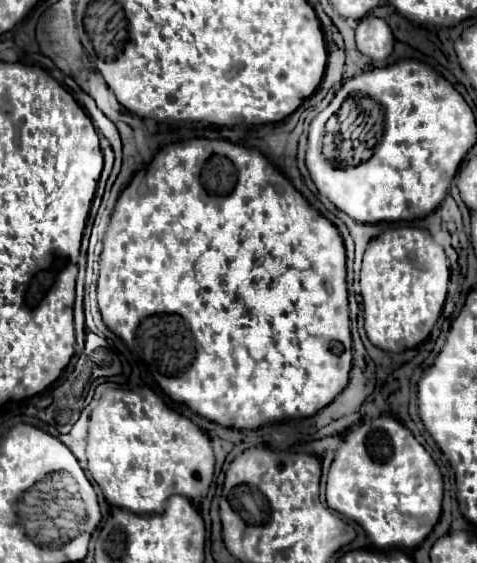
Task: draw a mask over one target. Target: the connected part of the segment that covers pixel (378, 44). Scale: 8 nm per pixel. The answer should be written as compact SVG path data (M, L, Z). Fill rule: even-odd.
M364 16L356 28L356 46L372 60L386 60L392 54L394 36L390 26L376 16Z

